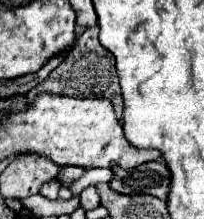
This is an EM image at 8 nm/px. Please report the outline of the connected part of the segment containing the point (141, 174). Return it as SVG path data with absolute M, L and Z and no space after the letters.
M150 161L134 169L122 169L118 165L112 165L114 177L108 181L110 189L122 195L134 195L134 193L146 193L154 195L162 201L166 201L168 185L170 185L170 173L168 167L160 161Z

